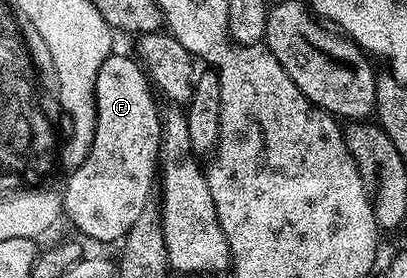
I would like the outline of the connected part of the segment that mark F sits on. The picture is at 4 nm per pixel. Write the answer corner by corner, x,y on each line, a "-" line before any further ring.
118,51
111,52
96,75
94,102
96,103
96,131
92,147
82,165
71,168
66,190
61,190
62,212
65,220
70,220
82,237
91,237
107,243
121,242
132,223
138,218
145,203
151,198
150,187
155,186
156,170
160,165
162,151
162,118
160,105
154,102
155,90
152,88
146,70
133,56
125,57

